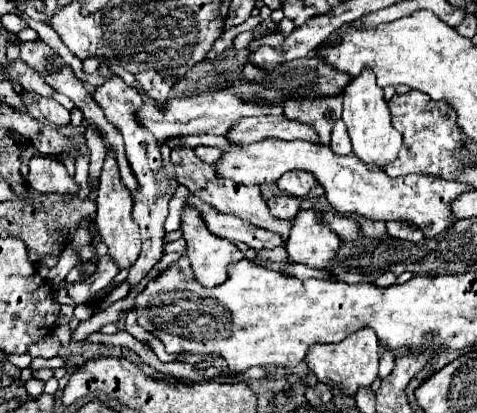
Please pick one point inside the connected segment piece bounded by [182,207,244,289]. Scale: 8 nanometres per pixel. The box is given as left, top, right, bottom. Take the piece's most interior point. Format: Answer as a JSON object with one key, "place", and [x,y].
{"place":[210,256]}

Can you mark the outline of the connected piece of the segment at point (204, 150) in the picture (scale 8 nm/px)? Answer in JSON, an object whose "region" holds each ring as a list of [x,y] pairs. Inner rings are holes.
{"region":[[[200,145],[200,147],[194,147],[194,153],[204,161],[204,163],[210,163],[214,165],[218,161],[218,157],[222,155],[222,149],[218,147],[206,147],[206,145]]]}

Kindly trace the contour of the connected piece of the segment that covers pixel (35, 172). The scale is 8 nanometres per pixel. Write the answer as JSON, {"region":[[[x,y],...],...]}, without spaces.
{"region":[[[36,155],[30,159],[30,173],[26,177],[28,187],[40,191],[40,193],[70,193],[74,195],[78,191],[76,181],[66,175],[64,165],[58,159]]]}

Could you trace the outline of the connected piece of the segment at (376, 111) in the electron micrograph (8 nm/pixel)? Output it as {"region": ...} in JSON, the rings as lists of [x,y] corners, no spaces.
{"region":[[[364,69],[360,77],[354,77],[350,85],[342,93],[344,99],[344,111],[342,121],[346,123],[350,141],[352,141],[352,153],[368,167],[384,169],[394,157],[398,157],[398,151],[402,147],[402,135],[392,127],[390,123],[390,111],[388,103],[384,101],[382,89],[376,85],[376,77],[370,69]]]}

